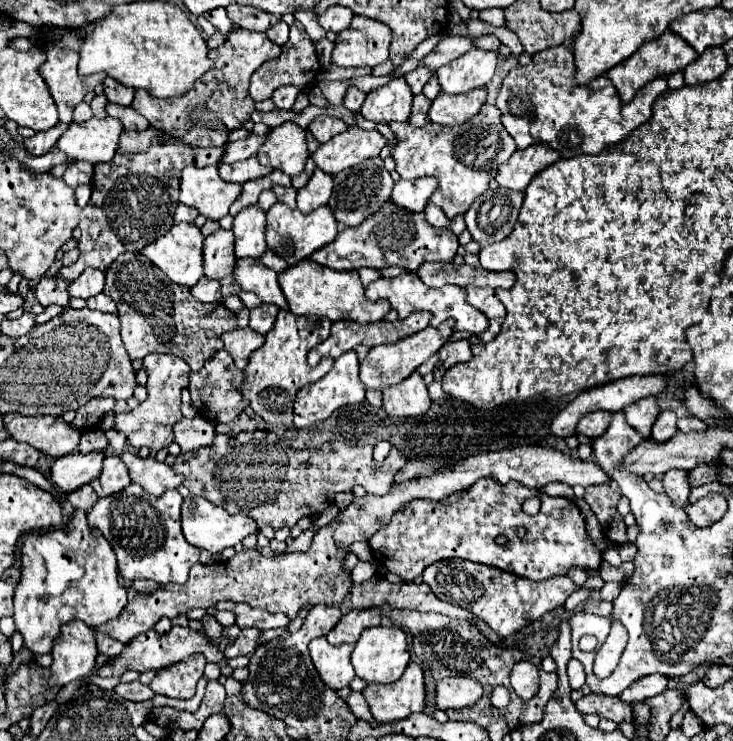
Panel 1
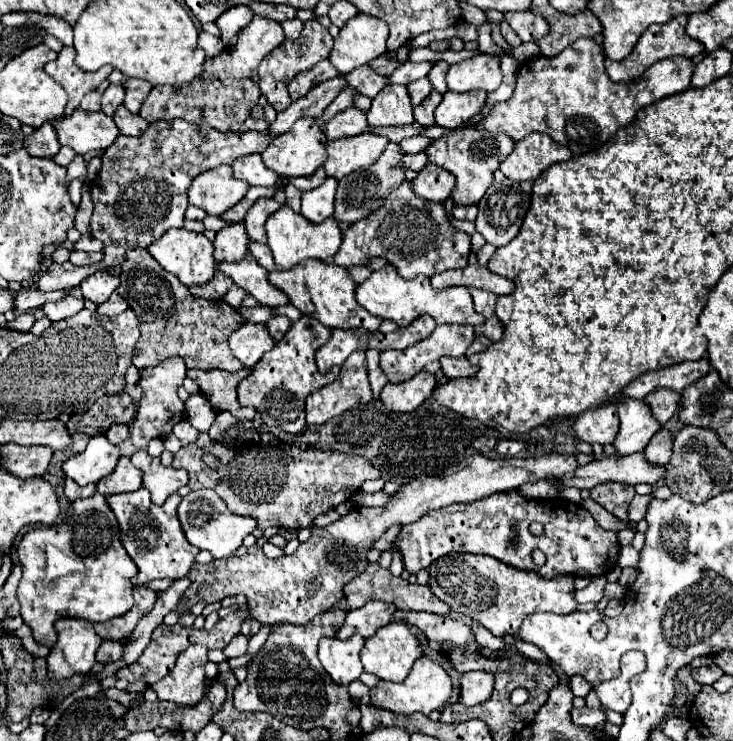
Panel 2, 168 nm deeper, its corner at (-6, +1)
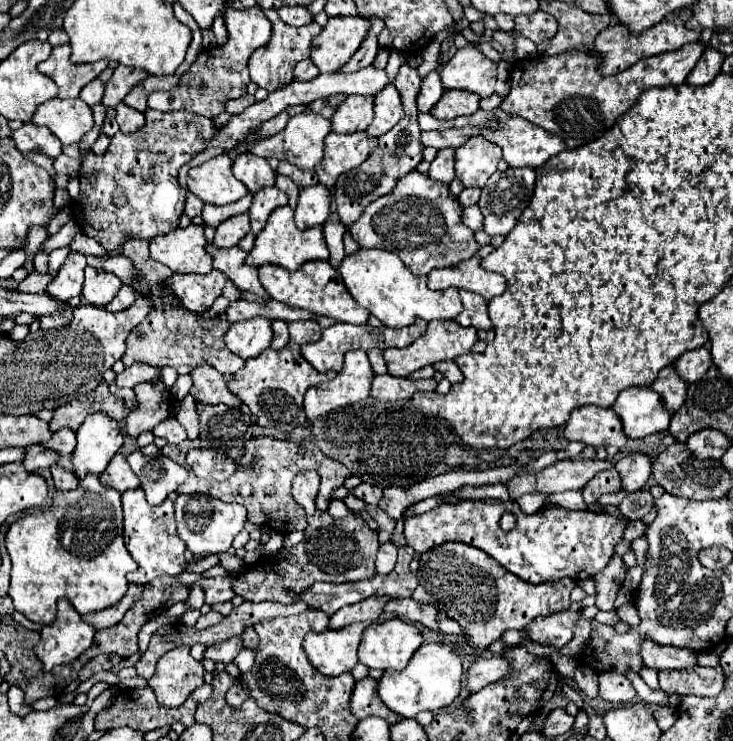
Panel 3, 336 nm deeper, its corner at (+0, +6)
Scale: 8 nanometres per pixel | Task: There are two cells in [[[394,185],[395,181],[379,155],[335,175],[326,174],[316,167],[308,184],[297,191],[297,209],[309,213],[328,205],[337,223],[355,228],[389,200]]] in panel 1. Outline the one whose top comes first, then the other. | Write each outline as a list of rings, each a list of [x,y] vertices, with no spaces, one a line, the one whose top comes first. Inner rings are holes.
[[[378,155],[333,175],[333,190],[327,205],[331,208],[337,223],[355,228],[389,200],[394,185],[395,181]]]
[[[316,167],[308,184],[297,191],[297,209],[302,213],[309,213],[316,208],[326,206],[330,201],[332,190],[333,175],[326,174]]]

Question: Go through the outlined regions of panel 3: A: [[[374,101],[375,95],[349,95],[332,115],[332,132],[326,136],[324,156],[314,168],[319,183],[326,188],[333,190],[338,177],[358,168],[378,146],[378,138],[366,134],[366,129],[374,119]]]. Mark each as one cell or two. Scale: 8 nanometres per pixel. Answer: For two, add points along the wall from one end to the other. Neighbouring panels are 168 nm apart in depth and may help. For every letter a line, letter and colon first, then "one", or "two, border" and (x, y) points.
A: two, border (365, 131), (359, 130), (349, 133), (332, 132)

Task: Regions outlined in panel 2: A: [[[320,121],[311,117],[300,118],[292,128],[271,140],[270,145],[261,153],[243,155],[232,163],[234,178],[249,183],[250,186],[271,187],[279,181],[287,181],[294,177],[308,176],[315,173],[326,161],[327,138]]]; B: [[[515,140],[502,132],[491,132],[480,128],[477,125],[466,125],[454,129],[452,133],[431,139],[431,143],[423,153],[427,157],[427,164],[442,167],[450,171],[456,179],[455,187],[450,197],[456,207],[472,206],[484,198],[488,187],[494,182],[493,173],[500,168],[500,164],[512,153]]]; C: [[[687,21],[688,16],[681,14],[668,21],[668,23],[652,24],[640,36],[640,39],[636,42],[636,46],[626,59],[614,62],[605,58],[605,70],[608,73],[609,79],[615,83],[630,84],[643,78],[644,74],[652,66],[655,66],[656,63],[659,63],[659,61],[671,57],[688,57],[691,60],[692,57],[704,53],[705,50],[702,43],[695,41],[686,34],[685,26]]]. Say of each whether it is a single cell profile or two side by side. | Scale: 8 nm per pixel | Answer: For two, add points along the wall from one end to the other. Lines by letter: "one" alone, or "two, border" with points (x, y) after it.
A: two, border (261, 154), (263, 162), (278, 175), (280, 180)
B: one
C: one

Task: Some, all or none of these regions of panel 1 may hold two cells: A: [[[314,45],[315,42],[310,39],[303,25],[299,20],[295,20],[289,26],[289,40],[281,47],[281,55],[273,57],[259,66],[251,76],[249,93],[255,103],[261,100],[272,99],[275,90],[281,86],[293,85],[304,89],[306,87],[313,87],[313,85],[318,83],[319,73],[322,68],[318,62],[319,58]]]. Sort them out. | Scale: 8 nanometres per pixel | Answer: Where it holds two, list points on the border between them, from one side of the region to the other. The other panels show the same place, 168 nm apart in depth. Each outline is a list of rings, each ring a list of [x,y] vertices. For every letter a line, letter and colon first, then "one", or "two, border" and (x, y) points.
A: one

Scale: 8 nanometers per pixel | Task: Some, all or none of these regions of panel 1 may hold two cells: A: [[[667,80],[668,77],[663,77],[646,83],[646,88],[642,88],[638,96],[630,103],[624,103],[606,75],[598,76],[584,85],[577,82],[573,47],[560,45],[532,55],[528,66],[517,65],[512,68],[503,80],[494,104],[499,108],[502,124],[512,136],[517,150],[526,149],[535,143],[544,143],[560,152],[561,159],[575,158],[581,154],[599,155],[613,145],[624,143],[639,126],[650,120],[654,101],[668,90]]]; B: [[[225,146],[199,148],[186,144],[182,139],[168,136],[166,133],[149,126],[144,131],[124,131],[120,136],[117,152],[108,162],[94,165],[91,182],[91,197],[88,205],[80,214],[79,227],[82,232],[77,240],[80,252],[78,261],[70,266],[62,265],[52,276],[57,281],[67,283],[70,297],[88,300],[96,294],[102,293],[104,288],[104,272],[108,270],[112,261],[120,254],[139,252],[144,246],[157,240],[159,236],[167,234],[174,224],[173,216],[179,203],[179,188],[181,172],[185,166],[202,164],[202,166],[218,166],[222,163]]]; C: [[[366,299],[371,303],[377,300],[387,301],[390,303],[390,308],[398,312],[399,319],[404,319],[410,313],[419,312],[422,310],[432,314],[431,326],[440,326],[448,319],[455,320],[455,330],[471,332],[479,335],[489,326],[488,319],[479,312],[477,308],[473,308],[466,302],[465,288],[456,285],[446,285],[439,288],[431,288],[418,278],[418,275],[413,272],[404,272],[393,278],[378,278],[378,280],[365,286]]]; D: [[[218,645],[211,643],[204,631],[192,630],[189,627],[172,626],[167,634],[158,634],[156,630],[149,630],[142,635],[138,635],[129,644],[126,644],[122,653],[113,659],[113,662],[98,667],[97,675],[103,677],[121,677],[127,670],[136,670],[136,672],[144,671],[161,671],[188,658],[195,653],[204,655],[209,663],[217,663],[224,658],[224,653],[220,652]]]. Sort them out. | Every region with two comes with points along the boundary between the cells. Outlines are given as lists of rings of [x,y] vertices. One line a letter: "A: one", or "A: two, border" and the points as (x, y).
A: one
B: two, border (103, 272), (95, 267), (87, 266), (67, 283)
C: one
D: one

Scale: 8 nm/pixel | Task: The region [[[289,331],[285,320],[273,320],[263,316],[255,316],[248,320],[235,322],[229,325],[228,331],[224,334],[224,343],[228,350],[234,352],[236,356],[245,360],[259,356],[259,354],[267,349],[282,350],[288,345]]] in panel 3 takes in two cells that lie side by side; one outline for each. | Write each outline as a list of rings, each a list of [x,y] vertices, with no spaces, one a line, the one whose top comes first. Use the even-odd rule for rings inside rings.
[[[263,316],[235,322],[229,325],[228,331],[224,334],[224,343],[228,350],[244,361],[269,349],[272,339],[272,321]]]
[[[273,320],[272,321],[273,339],[270,343],[269,349],[282,350],[288,345],[289,331],[288,325],[285,320]]]

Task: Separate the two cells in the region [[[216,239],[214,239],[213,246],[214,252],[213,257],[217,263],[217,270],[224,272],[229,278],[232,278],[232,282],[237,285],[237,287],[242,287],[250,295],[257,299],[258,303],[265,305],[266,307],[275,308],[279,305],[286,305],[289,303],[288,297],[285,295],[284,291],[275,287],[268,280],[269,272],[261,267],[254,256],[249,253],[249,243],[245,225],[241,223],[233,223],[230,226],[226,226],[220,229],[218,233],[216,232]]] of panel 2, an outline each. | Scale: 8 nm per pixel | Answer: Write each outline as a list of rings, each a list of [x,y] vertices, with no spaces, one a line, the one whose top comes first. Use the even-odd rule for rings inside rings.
[[[243,222],[220,229],[215,237],[213,257],[217,264],[239,263],[249,252],[250,239]]]
[[[249,252],[239,263],[218,263],[217,270],[232,278],[237,287],[242,287],[261,305],[275,308],[289,303],[284,291],[270,283],[269,272]]]

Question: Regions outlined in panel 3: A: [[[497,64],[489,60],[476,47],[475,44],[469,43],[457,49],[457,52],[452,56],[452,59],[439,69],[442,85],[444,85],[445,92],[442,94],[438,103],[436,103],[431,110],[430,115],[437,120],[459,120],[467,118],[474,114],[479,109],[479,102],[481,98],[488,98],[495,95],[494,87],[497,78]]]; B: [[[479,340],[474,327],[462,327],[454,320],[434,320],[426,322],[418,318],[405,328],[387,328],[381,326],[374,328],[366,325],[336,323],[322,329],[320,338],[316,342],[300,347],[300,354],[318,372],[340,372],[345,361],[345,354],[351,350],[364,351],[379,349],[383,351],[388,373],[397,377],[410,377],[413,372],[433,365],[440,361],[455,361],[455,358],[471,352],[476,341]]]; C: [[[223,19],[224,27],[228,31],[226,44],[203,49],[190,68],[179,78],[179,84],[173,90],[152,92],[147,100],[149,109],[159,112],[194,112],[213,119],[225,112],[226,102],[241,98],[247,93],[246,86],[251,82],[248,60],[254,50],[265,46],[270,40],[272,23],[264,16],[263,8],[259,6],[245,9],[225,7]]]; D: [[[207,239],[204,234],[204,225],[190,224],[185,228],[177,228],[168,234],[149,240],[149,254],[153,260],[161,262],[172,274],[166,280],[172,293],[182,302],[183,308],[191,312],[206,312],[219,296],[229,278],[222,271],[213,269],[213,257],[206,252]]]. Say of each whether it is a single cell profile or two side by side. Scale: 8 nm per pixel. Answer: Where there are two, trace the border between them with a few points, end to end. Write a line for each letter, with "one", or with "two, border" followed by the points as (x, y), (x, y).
A: two, border (445, 89), (467, 90), (475, 93), (480, 98)
B: two, border (427, 323), (425, 332), (408, 345), (388, 347), (383, 351)
C: one
D: two, border (213, 269), (207, 273), (173, 273)

